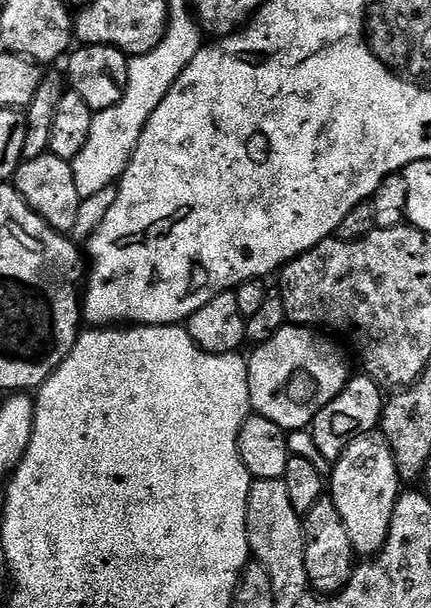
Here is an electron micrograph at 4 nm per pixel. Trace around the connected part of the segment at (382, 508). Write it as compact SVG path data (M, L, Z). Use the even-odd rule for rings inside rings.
M383 432L364 433L360 437L355 437L344 448L344 452L335 458L334 465L336 465L336 470L332 473L332 481L330 477L330 500L338 507L338 511L346 523L346 529L350 531L352 548L360 555L379 554L390 535L396 500L400 498L402 492L402 478L396 466L396 455L390 443Z

